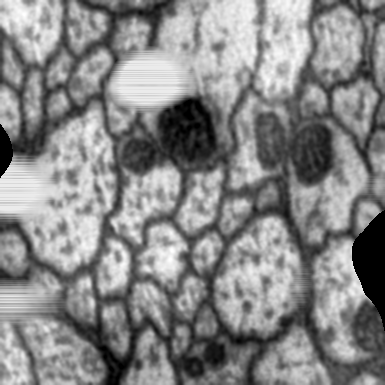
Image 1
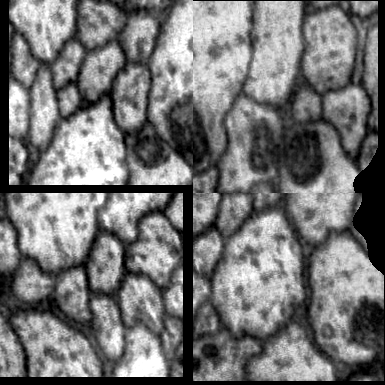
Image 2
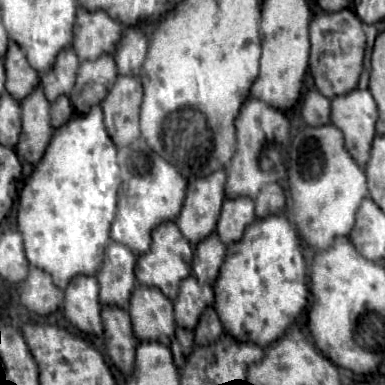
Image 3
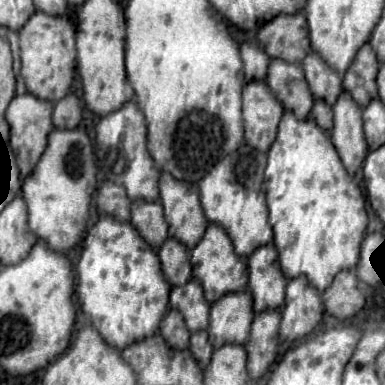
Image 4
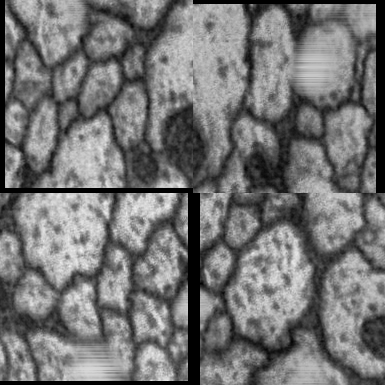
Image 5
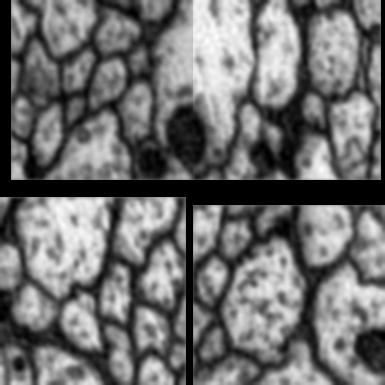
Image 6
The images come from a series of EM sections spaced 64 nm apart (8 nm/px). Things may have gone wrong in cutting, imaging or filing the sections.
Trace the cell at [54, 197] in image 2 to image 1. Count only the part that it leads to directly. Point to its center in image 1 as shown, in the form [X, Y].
[62, 206]

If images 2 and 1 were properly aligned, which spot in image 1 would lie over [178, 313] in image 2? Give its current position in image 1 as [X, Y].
[188, 321]

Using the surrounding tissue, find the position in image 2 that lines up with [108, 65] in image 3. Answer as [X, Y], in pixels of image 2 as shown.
[116, 57]

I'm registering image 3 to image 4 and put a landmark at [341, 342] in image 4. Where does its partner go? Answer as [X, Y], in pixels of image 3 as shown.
[43, 342]

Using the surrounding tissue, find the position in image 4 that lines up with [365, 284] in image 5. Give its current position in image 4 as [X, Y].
[26, 284]

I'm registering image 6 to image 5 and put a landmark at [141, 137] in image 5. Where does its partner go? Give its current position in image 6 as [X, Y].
[146, 129]

